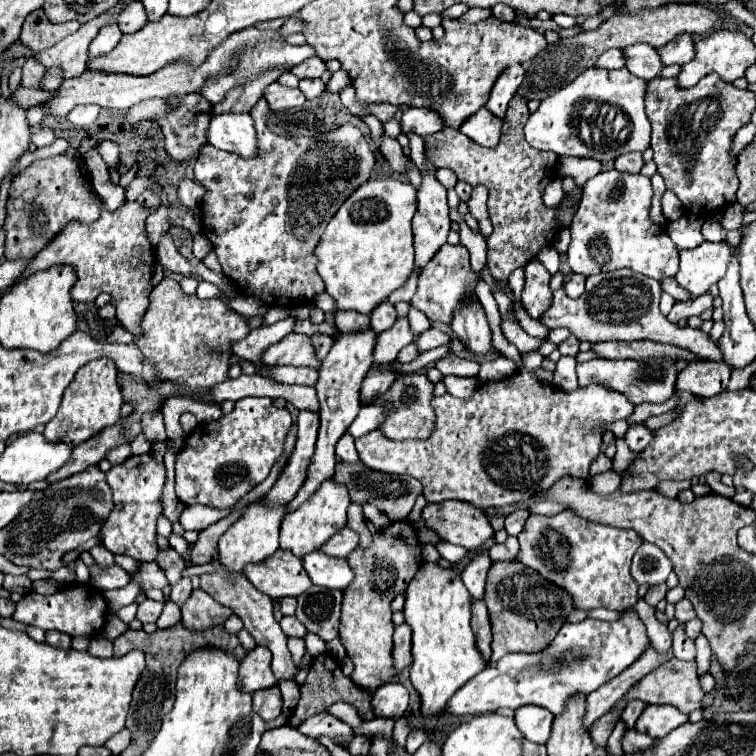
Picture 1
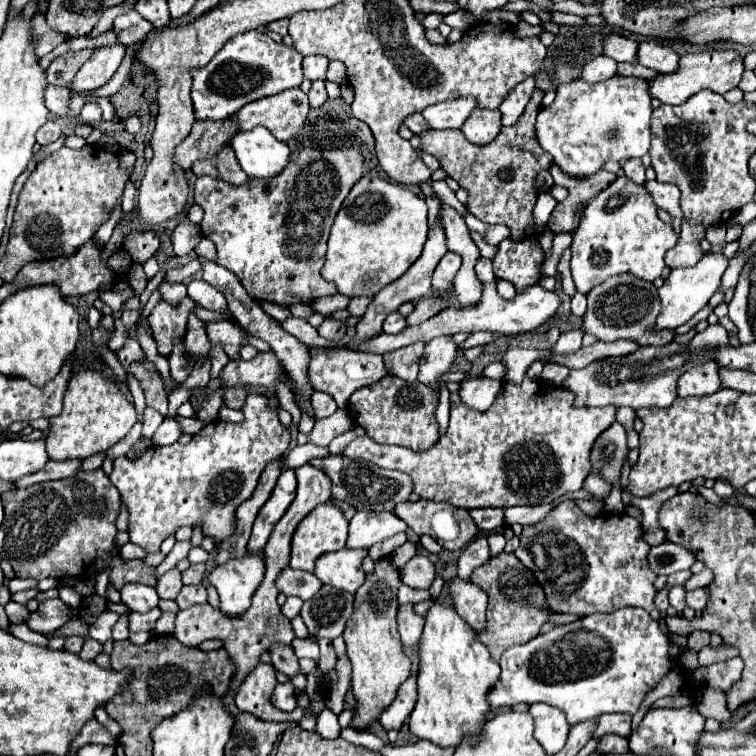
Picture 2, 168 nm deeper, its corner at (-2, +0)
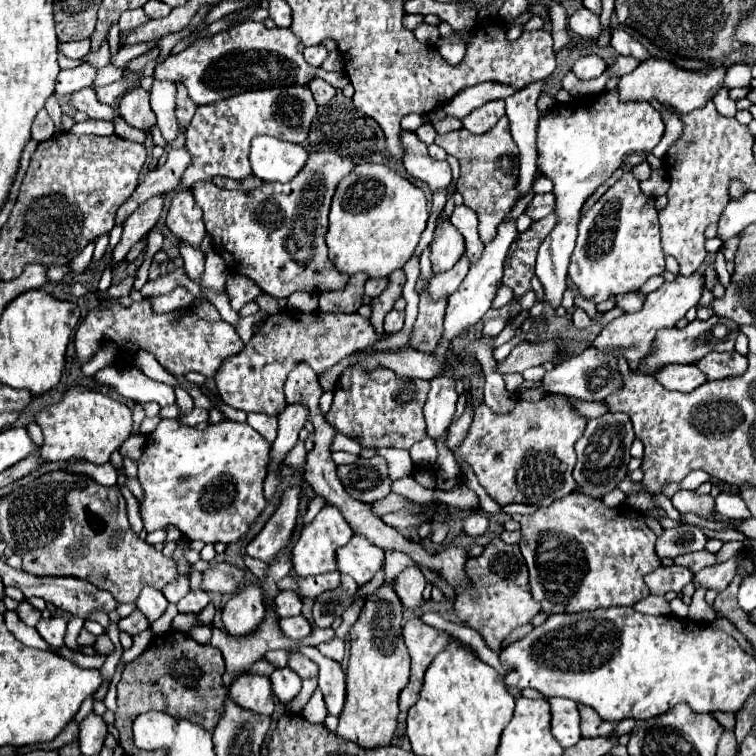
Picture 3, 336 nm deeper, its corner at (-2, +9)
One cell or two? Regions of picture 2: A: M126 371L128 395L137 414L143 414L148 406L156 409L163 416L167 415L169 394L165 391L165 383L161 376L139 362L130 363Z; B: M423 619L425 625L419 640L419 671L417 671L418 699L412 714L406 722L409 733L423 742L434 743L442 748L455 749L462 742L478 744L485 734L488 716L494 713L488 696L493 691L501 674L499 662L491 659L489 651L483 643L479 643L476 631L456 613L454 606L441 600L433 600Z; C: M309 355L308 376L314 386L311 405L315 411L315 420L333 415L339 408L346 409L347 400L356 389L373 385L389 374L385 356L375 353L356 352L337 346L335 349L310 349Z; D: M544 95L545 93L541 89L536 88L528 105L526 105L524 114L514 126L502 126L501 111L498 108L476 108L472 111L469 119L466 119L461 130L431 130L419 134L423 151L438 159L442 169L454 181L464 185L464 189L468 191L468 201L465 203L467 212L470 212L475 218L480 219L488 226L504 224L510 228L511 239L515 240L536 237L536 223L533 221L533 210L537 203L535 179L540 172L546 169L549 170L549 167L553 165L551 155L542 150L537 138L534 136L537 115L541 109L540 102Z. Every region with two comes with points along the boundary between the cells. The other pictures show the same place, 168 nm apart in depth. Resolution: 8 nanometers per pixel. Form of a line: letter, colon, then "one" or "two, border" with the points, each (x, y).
A: two, border (127, 374), (129, 373), (136, 380), (147, 405)
B: one
C: two, border (314, 390), (320, 390), (328, 394), (337, 404), (338, 408)
D: two, border (502, 126), (493, 139), (486, 144), (471, 142), (463, 135), (461, 129)

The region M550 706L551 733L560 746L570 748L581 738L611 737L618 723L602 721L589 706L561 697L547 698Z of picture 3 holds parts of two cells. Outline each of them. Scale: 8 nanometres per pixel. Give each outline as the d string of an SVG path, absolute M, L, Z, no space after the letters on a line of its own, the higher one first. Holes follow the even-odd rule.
M547 698L550 706L551 733L560 746L570 748L576 745L582 737L579 716L579 704L569 698Z
M579 705L580 725L579 728L583 738L611 737L618 723L602 721L599 714L589 706Z

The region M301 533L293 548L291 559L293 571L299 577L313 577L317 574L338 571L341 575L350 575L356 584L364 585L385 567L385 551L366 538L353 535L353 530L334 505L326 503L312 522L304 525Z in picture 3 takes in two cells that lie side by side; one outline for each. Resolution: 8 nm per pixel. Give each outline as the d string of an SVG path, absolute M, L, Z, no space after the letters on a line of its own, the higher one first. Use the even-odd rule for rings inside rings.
M326 503L312 522L304 525L301 533L292 552L293 571L299 577L313 577L317 574L337 571L335 565L337 548L347 544L353 536L353 530L342 517L340 510L336 506Z
M353 535L347 544L337 548L335 565L338 573L350 575L356 584L364 585L385 567L385 551L366 538Z

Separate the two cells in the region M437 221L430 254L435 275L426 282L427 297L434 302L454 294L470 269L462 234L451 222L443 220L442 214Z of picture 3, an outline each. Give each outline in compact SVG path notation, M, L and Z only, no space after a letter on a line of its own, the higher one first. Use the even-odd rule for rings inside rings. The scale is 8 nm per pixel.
M439 216L431 242L431 268L435 274L451 269L462 255L465 255L465 240L458 229L449 221Z
M462 255L460 260L447 272L435 274L426 282L429 300L436 302L437 299L447 299L454 294L468 275L469 269L469 260L466 255Z

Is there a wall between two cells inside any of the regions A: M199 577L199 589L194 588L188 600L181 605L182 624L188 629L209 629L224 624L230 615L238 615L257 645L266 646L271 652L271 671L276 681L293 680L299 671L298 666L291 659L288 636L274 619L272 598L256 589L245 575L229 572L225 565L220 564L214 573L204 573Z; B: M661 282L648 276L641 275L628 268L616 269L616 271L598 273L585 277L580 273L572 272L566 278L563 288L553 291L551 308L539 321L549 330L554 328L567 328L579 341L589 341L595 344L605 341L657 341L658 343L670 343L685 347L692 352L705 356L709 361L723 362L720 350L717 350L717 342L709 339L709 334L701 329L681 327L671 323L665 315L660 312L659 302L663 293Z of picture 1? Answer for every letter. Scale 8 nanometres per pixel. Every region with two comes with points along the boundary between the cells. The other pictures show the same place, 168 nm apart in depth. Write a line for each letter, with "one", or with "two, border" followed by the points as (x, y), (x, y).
A: two, border (199, 589), (203, 589), (212, 598), (227, 606), (233, 613)
B: two, border (587, 278), (584, 282), (584, 289), (578, 296), (571, 297), (563, 290), (563, 287)

